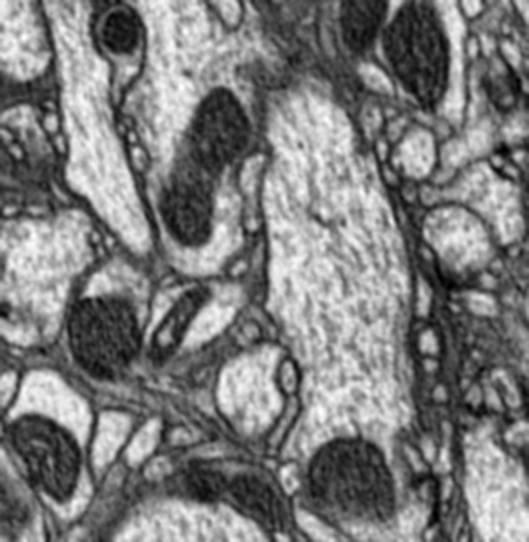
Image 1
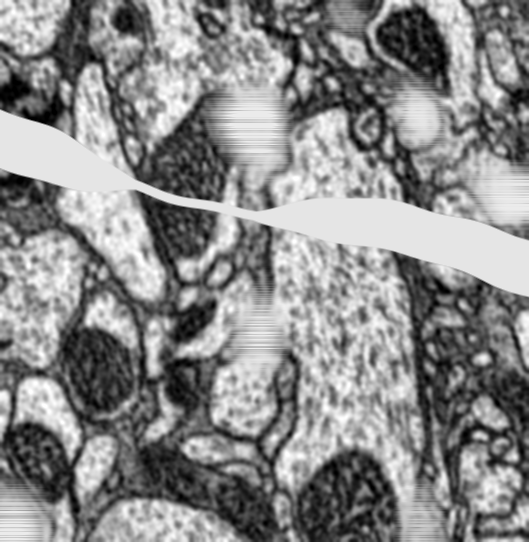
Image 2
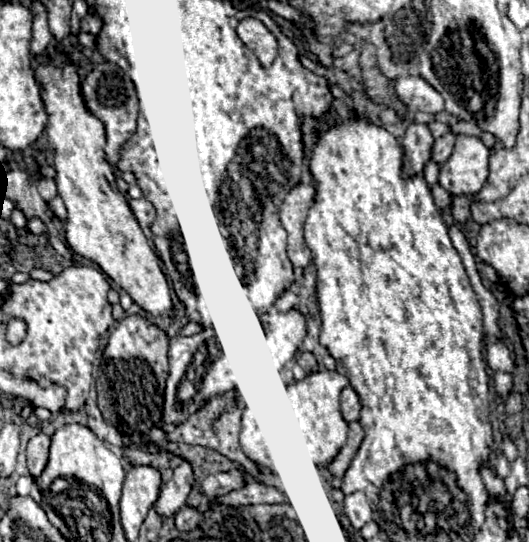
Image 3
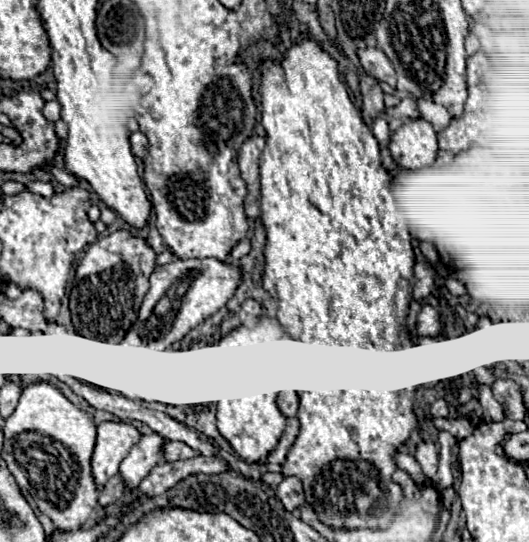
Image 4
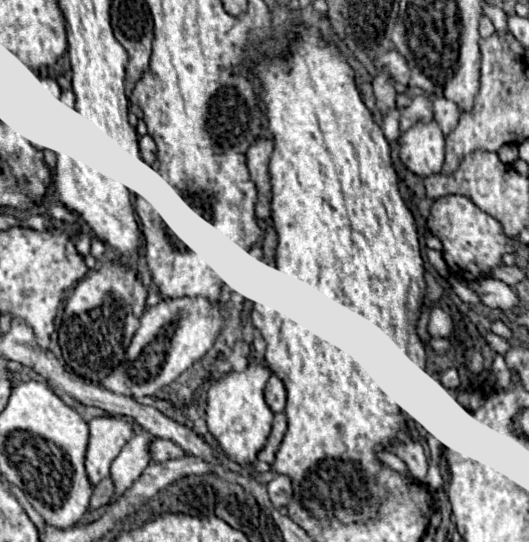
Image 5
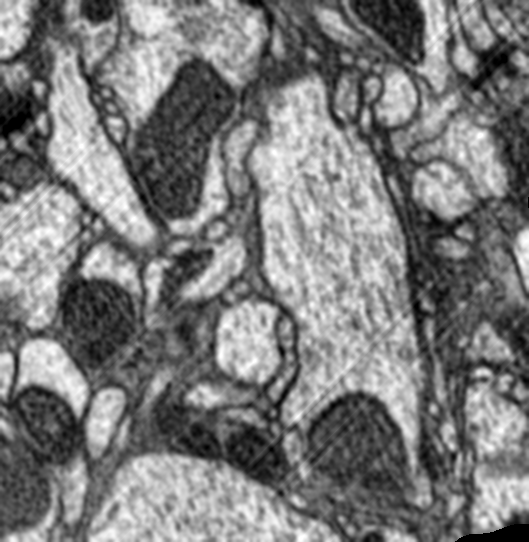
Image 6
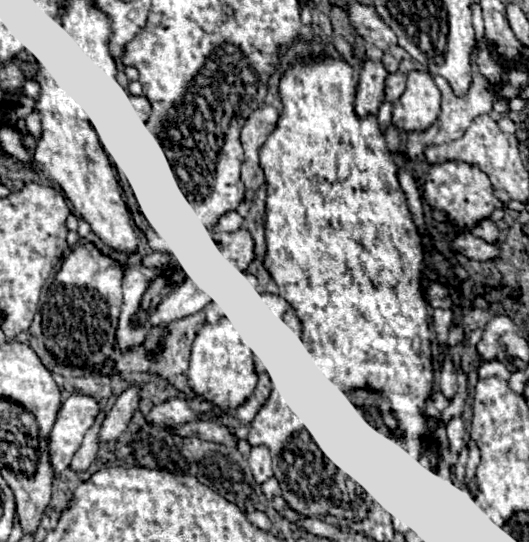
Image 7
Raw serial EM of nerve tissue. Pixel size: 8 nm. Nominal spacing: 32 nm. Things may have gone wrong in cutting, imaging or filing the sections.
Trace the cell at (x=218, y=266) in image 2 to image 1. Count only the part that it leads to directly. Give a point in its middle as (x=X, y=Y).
(x=239, y=268)

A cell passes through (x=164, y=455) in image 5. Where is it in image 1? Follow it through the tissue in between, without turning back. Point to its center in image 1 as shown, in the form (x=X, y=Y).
(x=178, y=437)

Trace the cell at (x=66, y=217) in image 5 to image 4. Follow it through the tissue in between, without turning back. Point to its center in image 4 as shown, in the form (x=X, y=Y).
(x=68, y=180)

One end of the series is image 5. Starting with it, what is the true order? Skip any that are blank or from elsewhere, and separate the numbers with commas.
5, 4, 1, 3, 7, 6, 2

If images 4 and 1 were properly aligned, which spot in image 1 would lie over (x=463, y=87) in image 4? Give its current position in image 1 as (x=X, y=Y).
(x=463, y=93)

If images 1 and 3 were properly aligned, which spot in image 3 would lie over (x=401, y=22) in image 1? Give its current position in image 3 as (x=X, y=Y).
(x=451, y=37)

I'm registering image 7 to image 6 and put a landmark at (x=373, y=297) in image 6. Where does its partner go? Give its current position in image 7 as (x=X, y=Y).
(x=384, y=293)

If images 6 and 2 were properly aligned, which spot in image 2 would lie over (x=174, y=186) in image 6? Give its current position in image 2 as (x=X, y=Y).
(x=186, y=221)

